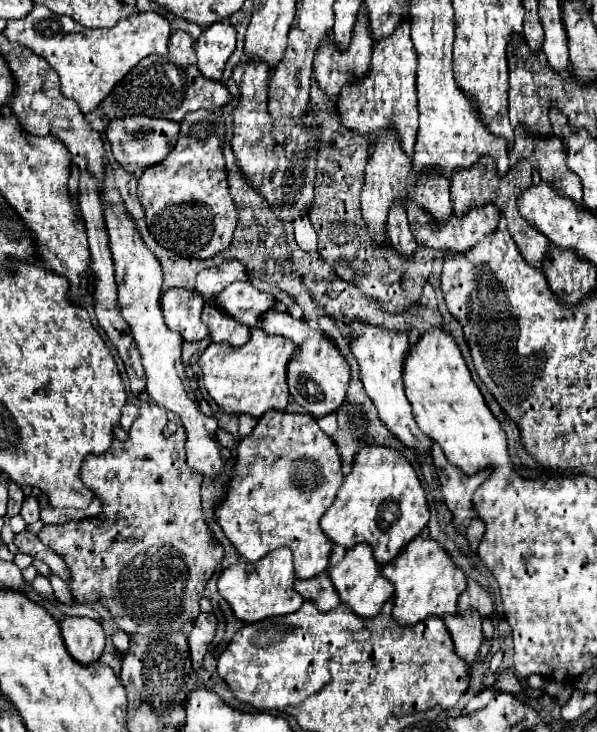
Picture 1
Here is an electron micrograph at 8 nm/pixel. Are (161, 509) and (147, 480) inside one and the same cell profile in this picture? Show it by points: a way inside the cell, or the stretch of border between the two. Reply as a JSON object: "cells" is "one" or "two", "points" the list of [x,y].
{"cells":"one","points":[[158,495]]}

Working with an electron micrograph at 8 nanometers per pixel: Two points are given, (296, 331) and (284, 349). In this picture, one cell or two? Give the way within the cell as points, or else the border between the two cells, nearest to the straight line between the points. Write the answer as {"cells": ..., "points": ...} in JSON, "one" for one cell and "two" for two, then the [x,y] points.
{"cells":"two","points":[[260,327],[268,334],[282,335],[284,338],[296,343],[297,350],[295,356],[292,356],[287,365],[287,383],[291,399]]}

